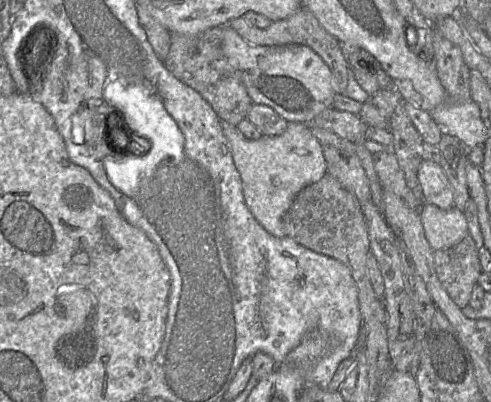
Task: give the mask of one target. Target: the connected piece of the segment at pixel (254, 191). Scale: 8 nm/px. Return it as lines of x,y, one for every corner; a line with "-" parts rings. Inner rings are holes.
221,121
222,127
223,127
223,132
227,138
228,144
231,149
231,153
233,156
234,164
239,171
239,174
241,176
242,180
242,185
243,185
243,194
244,194
244,199
245,203
255,218
255,220
272,236
274,237
285,237
286,236
286,231
285,231
285,226
284,226
284,221
283,217
286,211
288,210
289,206
291,205
294,197
296,194
303,189
305,186
315,183
319,181
326,173
326,163
325,159
323,156
323,146
321,143
318,141
318,139
313,135
311,126
310,124
306,123
299,123
299,122
289,122
287,129
280,135
277,136
261,136
257,140
249,140
245,138
242,133
237,129
237,126
234,126
226,121

